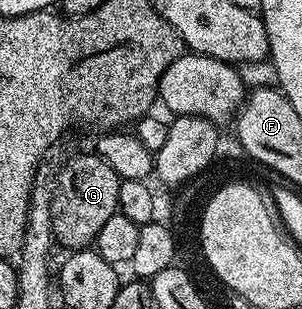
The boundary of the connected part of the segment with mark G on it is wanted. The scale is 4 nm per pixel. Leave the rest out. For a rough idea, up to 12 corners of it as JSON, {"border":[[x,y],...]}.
{"border":[[96,152],[50,196],[57,245],[81,250],[118,213],[122,179]]}

